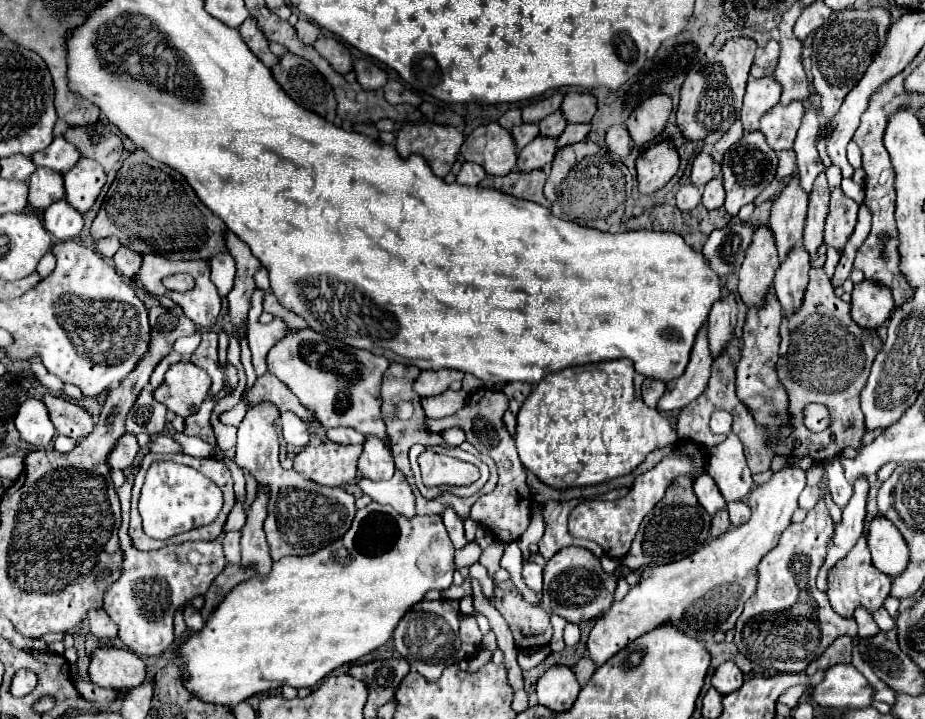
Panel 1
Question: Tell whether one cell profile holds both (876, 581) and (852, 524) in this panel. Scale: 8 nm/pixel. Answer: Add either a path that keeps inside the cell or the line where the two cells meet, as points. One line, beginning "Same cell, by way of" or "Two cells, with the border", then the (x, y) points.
Two cells, with the border (826, 593), (828, 590), (829, 572), (835, 567), (837, 562), (840, 562), (840, 559), (849, 554), (853, 546), (863, 535)

